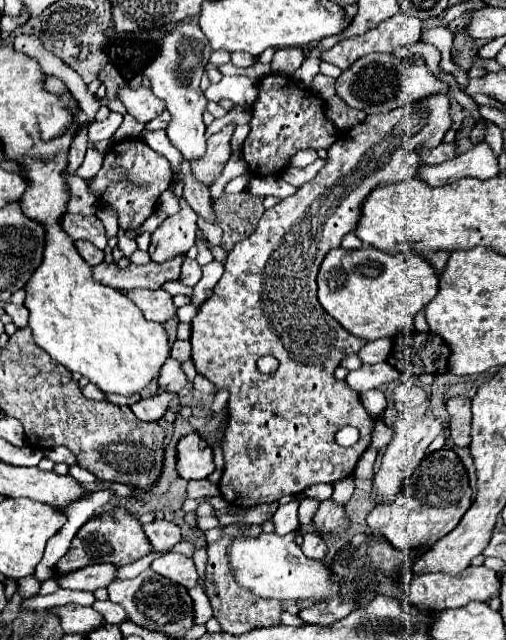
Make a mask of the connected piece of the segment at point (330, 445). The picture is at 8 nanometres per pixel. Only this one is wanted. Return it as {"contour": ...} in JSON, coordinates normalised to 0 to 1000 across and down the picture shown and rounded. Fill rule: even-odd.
{"contour":[[[848,148],[828,161],[804,161],[800,167],[785,167],[761,180],[725,180],[717,192],[682,205],[666,223],[650,230],[646,255],[630,264],[619,283],[591,292],[579,308],[559,311],[540,327],[528,327],[500,367],[472,377],[453,392],[437,439],[425,445],[421,461],[393,477],[393,486],[377,502],[374,533],[381,539],[389,583],[425,602],[425,614],[437,608],[453,611],[453,661],[437,686],[445,736],[433,761],[457,789],[488,795],[516,786],[540,786],[563,773],[595,770],[623,755],[662,755],[698,742],[713,708],[733,692],[737,664],[749,648],[737,652],[725,645],[709,614],[682,595],[666,595],[658,583],[674,561],[706,552],[721,533],[678,514],[634,480],[626,470],[623,436],[638,402],[654,389],[666,389],[674,373],[706,355],[721,308],[749,289],[789,286],[824,273],[832,248],[820,233],[864,230],[887,202],[891,180],[883,148]],[[520,555],[543,555],[551,580],[536,586],[512,583],[504,564]],[[682,664],[702,664],[713,677],[709,689],[694,698],[662,692],[662,677]]]}

